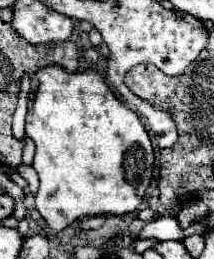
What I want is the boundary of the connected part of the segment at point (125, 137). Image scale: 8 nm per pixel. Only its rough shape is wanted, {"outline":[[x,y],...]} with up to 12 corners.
{"outline":[[43,67],[25,133],[57,235],[133,213],[139,115],[95,71]]}

